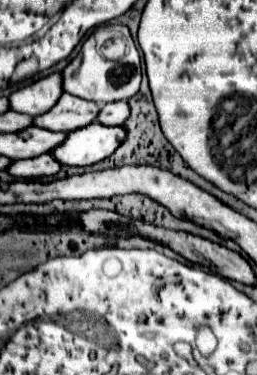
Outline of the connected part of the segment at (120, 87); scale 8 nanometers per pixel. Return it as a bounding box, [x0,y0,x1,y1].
[62,33,142,105]

